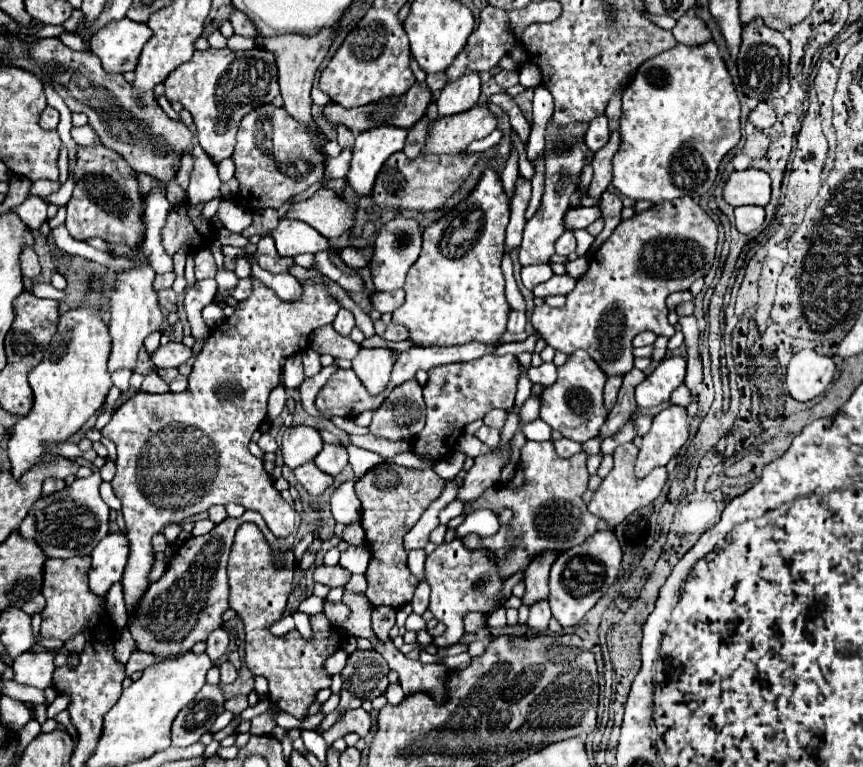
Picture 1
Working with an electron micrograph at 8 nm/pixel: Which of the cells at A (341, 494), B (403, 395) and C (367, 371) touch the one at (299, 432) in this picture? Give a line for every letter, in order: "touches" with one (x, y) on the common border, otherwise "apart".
A: apart
B: apart
C: apart

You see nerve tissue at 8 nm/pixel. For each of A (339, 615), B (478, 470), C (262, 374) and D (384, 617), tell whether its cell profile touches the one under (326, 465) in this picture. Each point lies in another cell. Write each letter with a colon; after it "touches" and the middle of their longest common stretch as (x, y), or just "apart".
A: apart
B: apart
C: apart
D: apart

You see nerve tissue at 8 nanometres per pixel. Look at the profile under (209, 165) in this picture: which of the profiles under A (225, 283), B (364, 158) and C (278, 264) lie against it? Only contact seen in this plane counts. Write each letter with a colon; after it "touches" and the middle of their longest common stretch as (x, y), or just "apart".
A: apart
B: apart
C: apart

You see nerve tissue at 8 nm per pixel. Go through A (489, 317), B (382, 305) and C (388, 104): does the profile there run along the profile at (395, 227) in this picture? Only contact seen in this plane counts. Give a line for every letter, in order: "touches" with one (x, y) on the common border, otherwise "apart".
A: touches (415, 260)
B: touches (389, 290)
C: apart

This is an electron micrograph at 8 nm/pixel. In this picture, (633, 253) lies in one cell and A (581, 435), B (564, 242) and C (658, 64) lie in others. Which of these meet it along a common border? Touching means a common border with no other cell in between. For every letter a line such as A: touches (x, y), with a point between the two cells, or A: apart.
A: touches (591, 359)
B: apart
C: touches (676, 199)

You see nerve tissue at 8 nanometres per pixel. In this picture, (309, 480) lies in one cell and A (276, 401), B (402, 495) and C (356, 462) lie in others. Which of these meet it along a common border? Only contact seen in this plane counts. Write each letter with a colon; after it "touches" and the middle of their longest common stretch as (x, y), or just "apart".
A: apart
B: apart
C: apart

